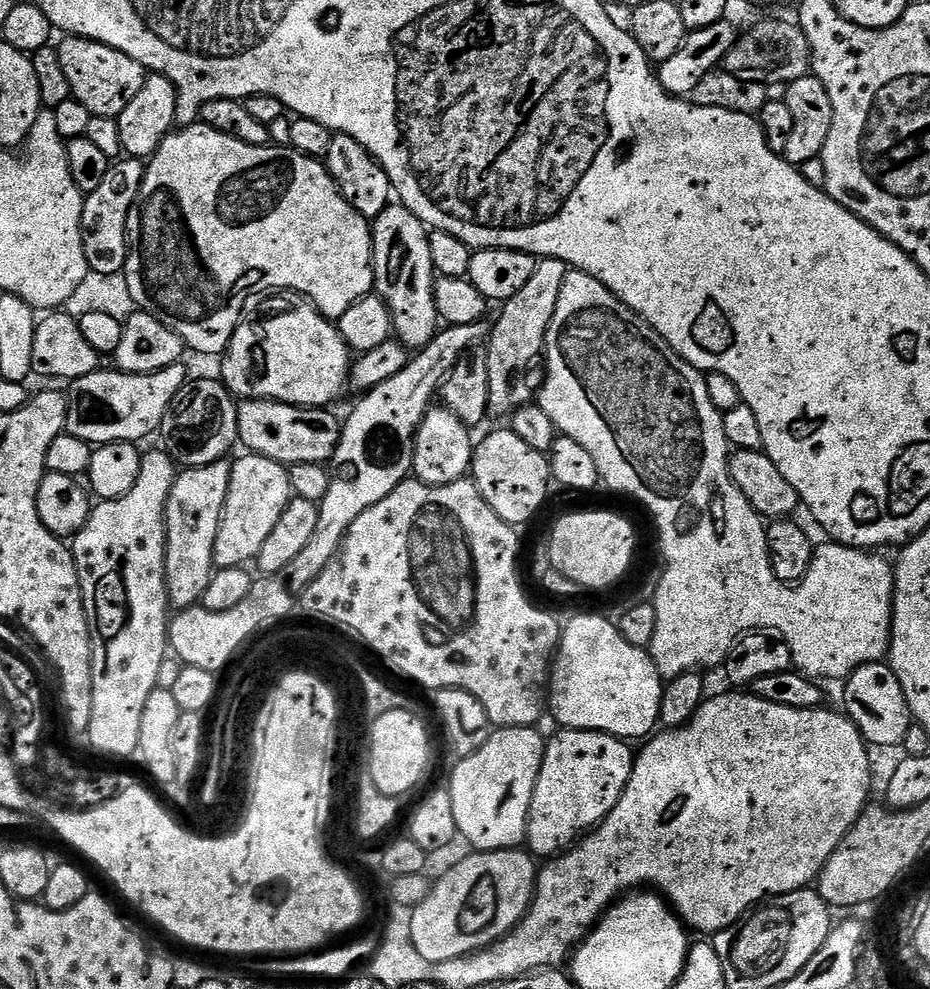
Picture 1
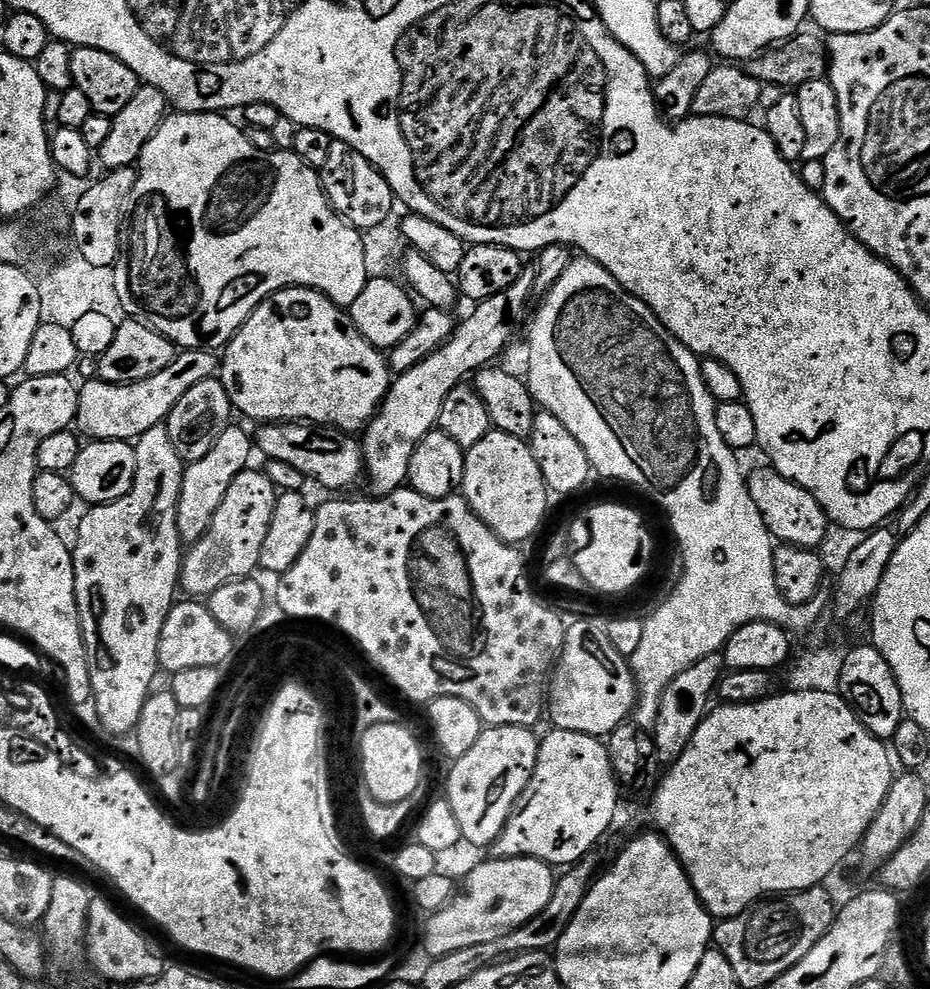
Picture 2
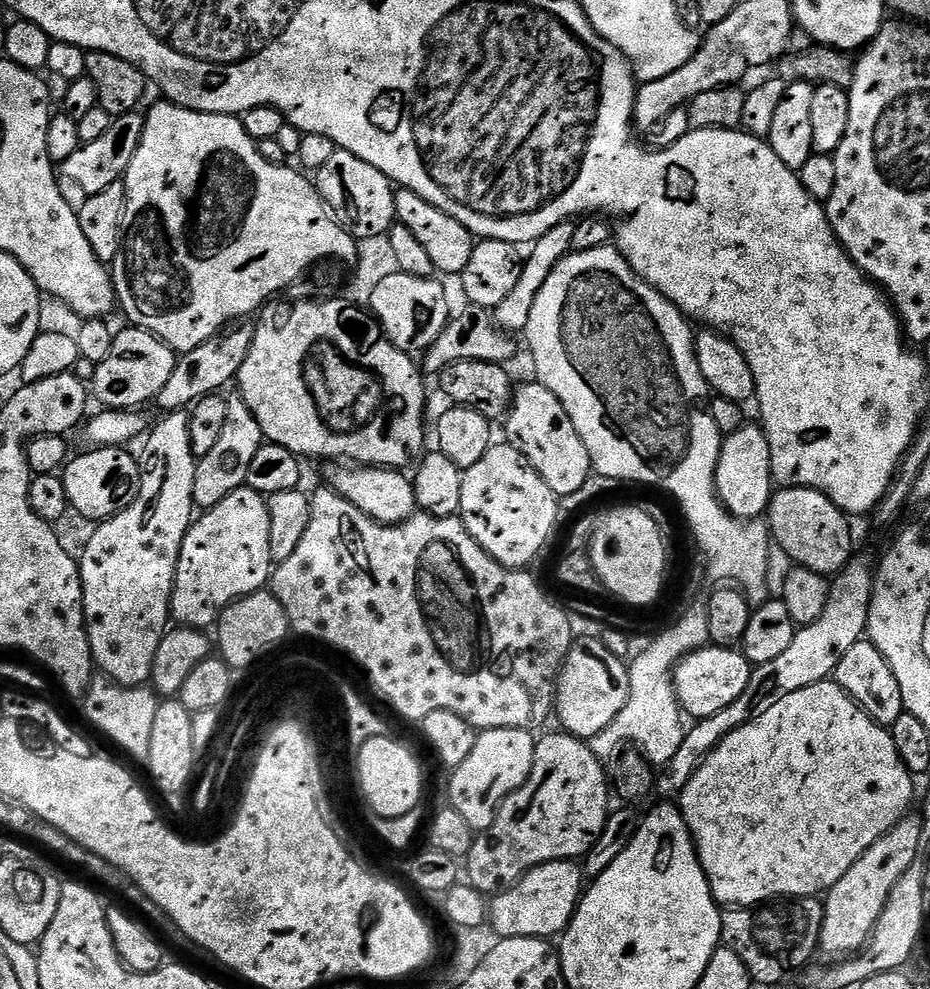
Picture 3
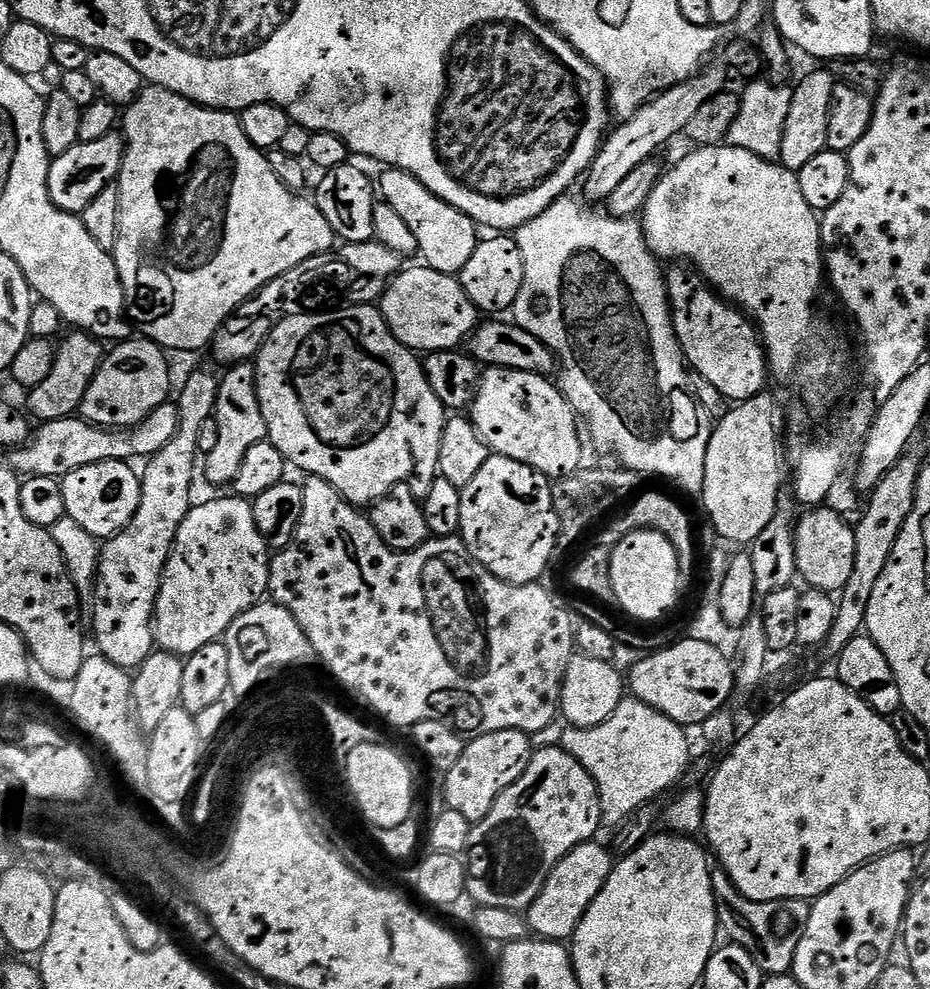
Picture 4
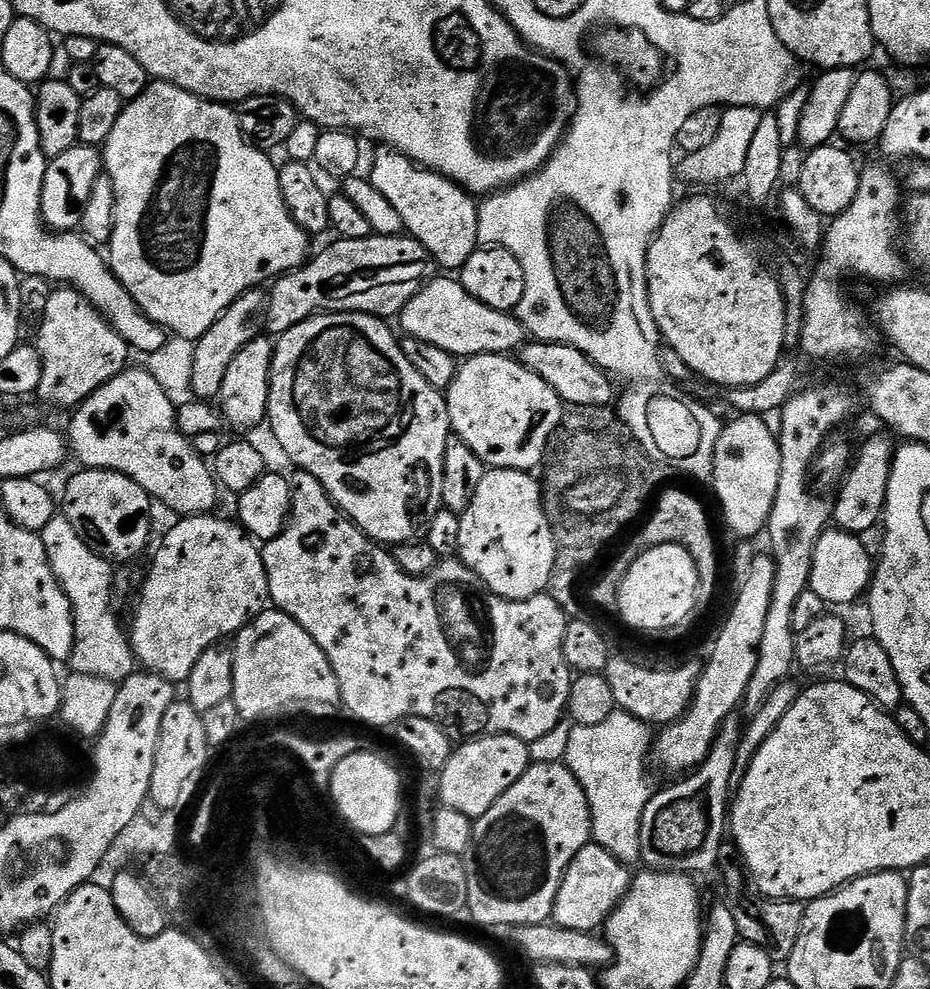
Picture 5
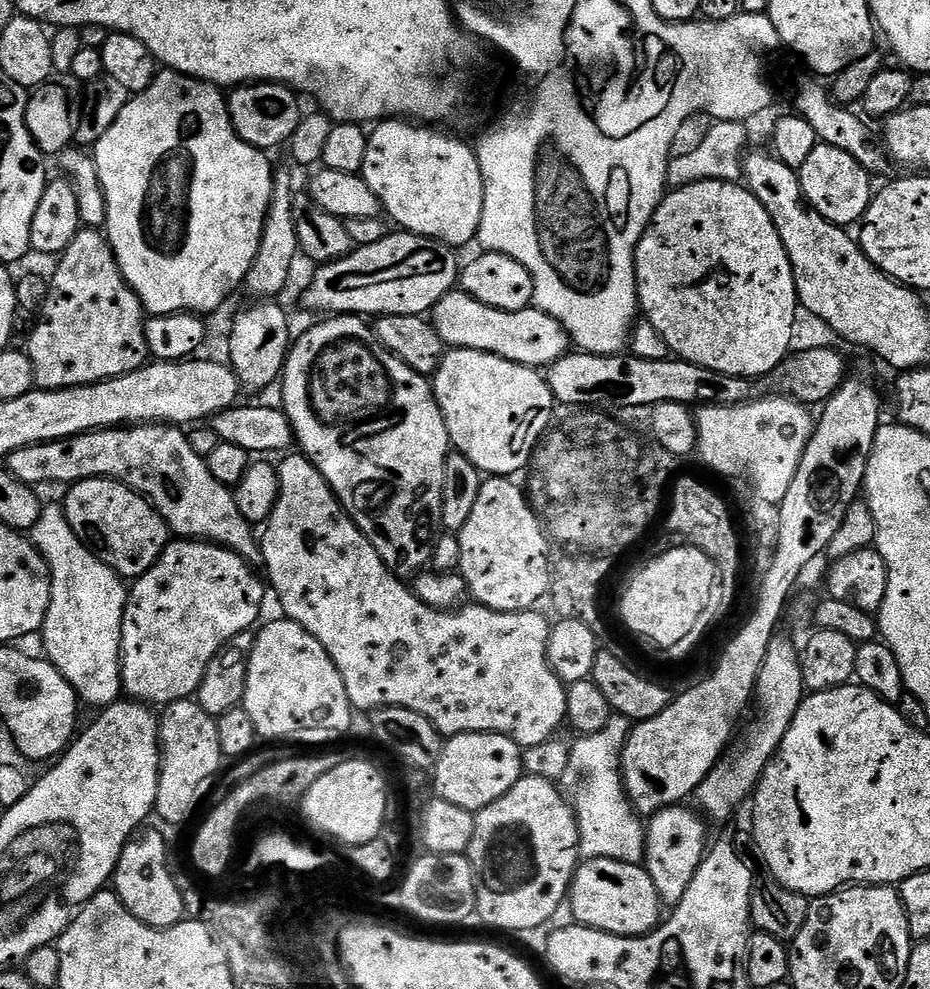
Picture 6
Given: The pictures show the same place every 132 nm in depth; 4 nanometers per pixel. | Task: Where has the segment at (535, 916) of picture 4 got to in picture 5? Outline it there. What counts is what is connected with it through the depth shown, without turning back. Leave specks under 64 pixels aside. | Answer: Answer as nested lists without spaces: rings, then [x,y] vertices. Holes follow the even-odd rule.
[[[594,842],[588,843],[574,858],[574,862],[570,862],[562,878],[562,886],[554,902],[552,920],[558,927],[566,930],[595,933],[603,929],[607,925],[610,913],[628,894],[630,883],[628,872],[629,869],[606,850],[602,850]]]

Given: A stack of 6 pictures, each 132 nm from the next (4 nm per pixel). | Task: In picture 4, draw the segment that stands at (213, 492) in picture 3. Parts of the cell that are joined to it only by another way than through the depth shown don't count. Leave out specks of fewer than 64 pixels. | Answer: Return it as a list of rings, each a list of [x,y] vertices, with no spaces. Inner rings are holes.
[[[251,363],[234,364],[227,369],[228,373],[220,376],[220,389],[214,419],[218,426],[218,442],[214,450],[203,457],[202,472],[212,484],[231,485],[238,478],[238,466],[242,466],[242,458],[246,458],[246,450],[250,446],[265,443],[268,435],[266,418],[262,418],[262,410],[256,393],[256,370]]]

